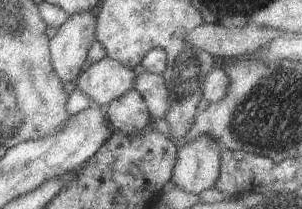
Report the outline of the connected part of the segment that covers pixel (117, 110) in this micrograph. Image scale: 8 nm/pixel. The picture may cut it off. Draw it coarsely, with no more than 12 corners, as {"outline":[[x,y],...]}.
{"outline":[[135,88],[102,108],[112,131],[129,136],[152,128]]}

